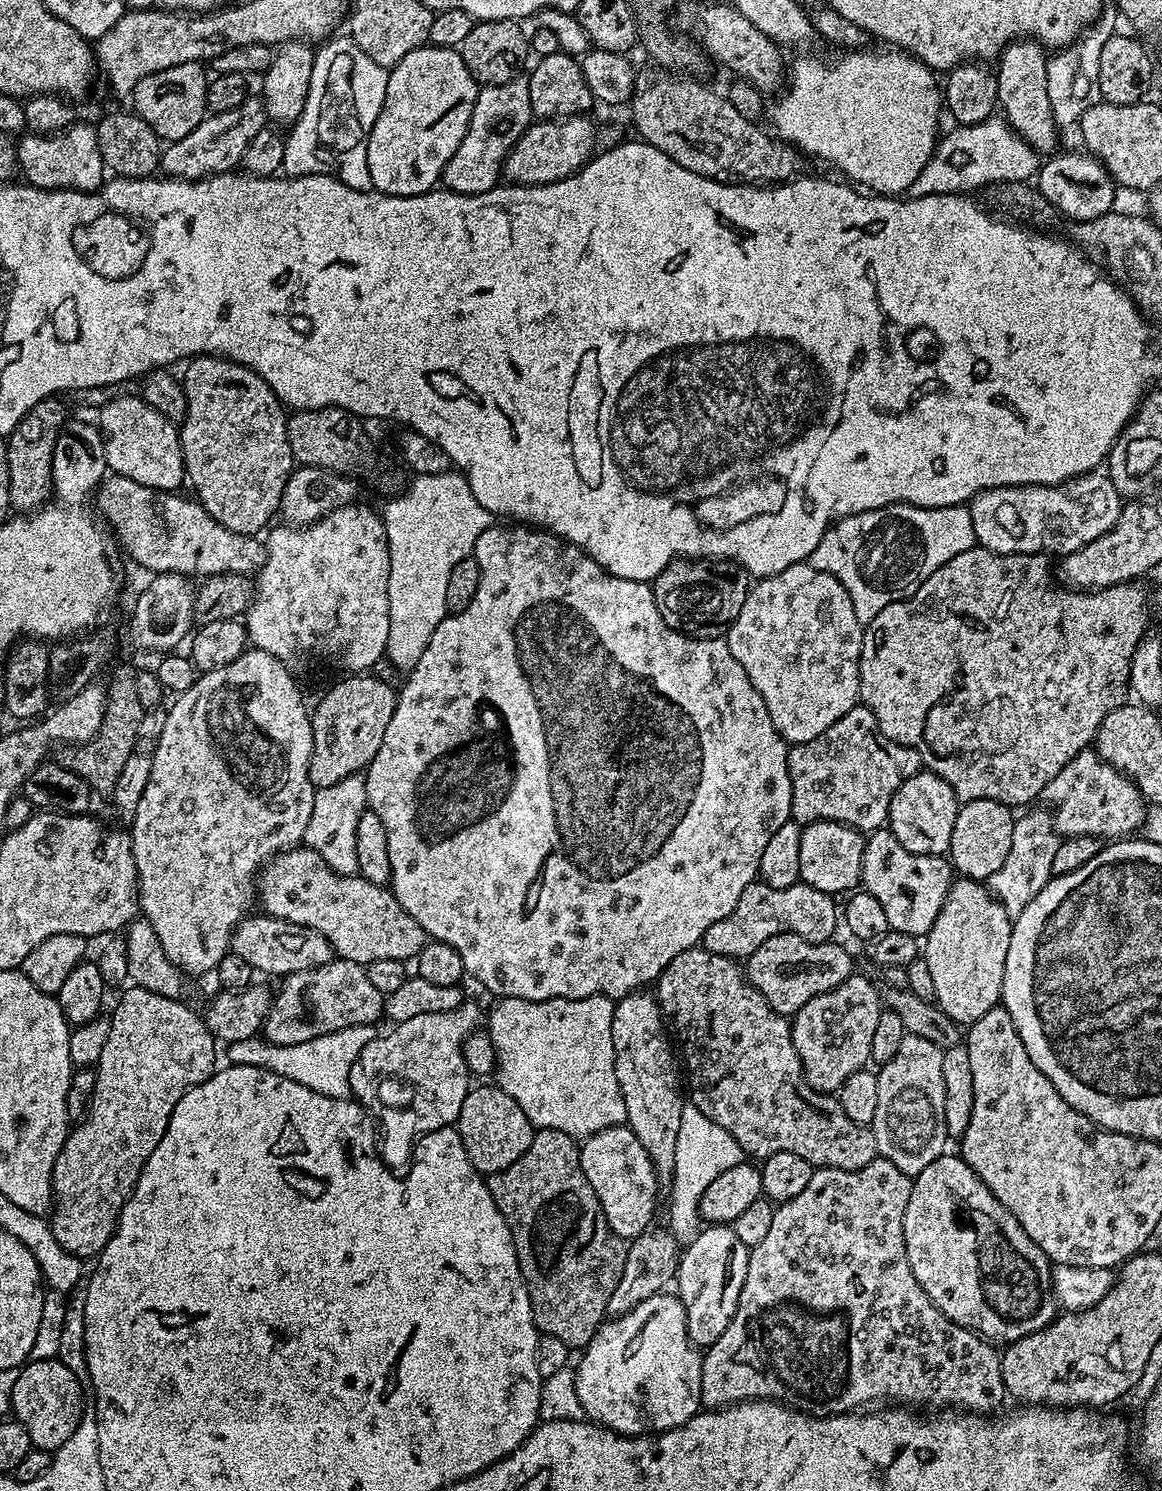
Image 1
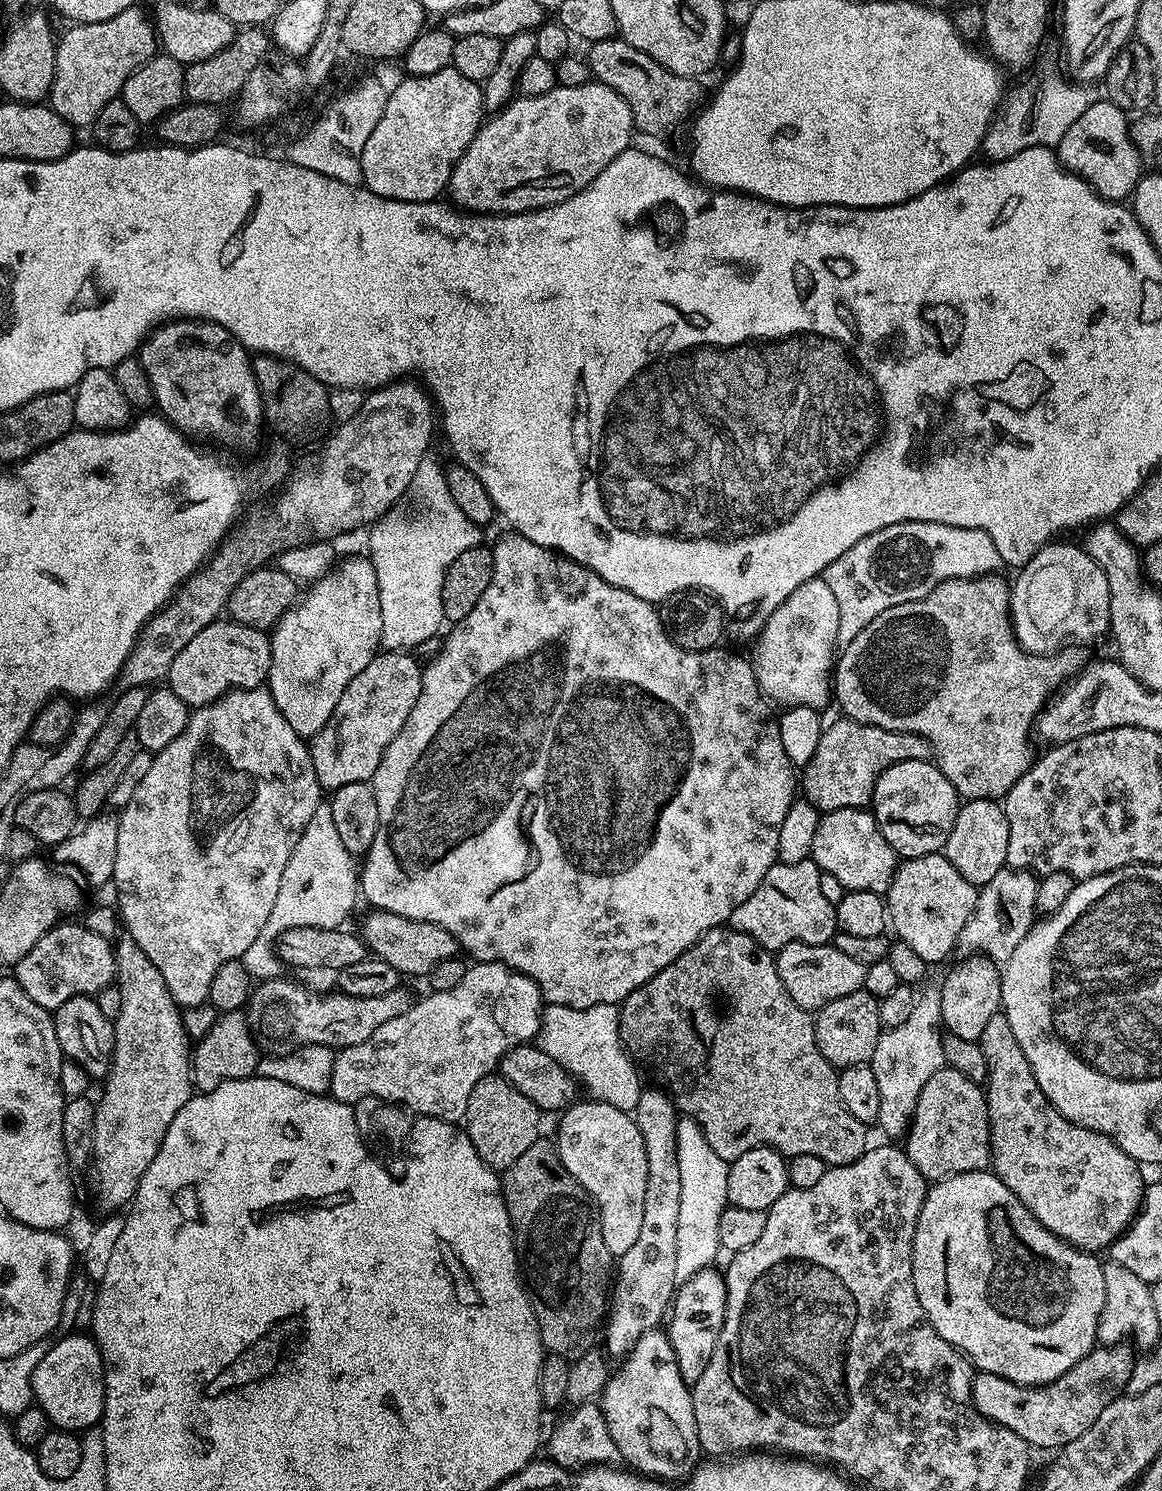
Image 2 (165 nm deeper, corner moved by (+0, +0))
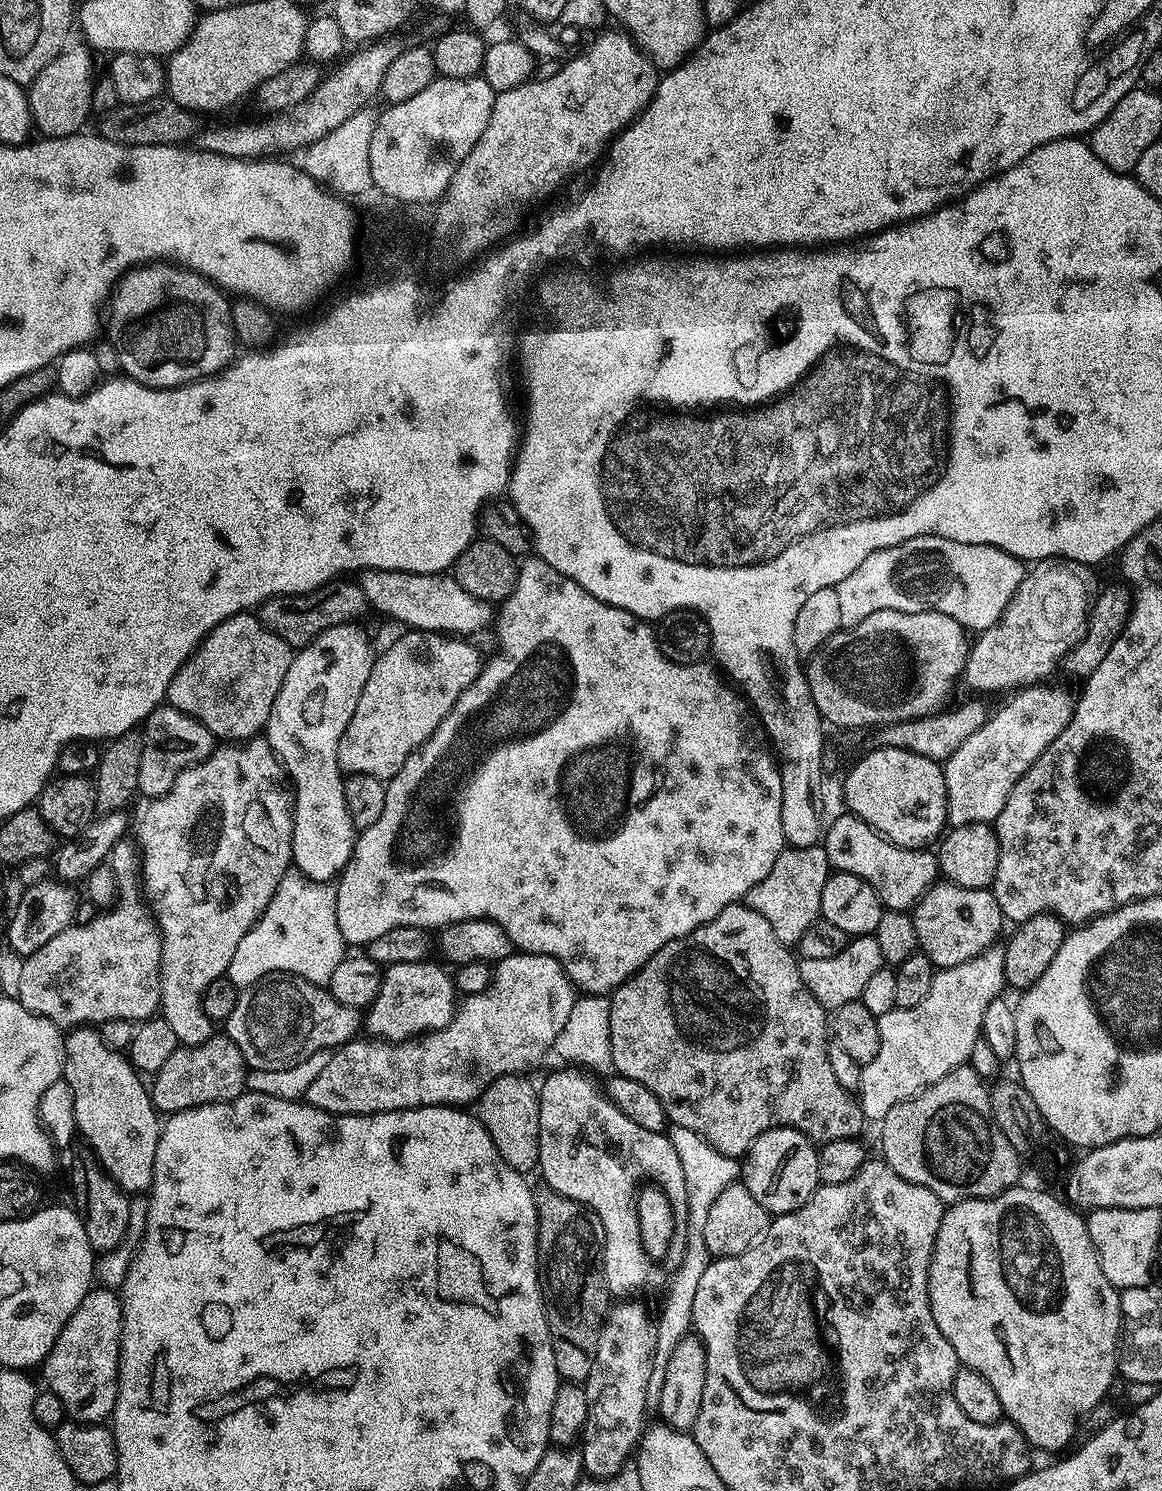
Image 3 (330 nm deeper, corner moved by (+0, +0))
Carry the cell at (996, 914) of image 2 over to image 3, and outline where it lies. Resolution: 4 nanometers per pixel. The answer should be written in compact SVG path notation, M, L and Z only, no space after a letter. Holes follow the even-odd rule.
M991 946L982 954L962 962L958 966L941 968L935 973L930 982L929 993L918 1006L909 1009L895 1008L878 1017L880 1045L874 1062L863 1065L862 1082L858 1099L868 1122L879 1122L890 1114L898 1102L917 1096L924 1088L929 1088L938 1078L946 1078L950 1070L965 1067L969 1063L974 1042L982 1036L982 1018L986 1014L986 1006L990 1002L1001 999L1005 991L1004 982L1004 950L1000 946Z

